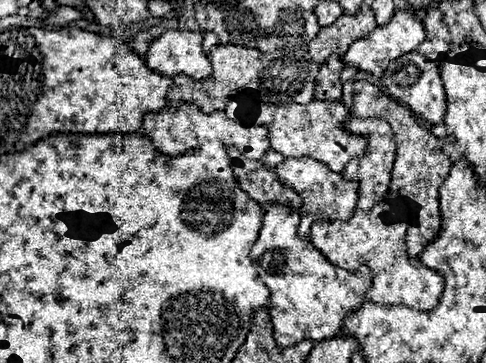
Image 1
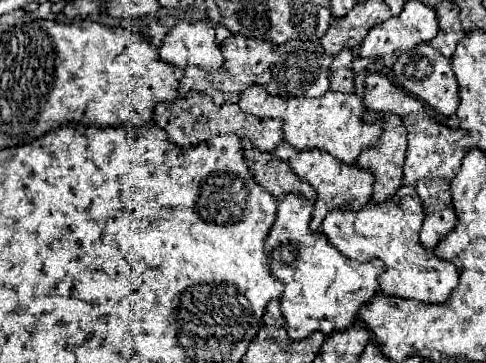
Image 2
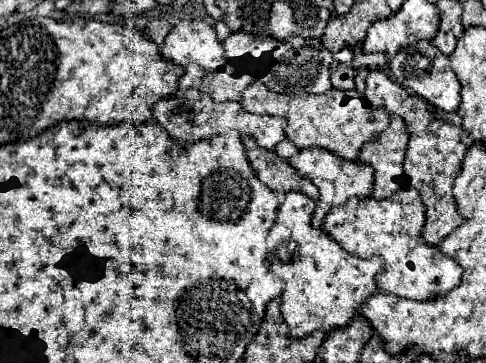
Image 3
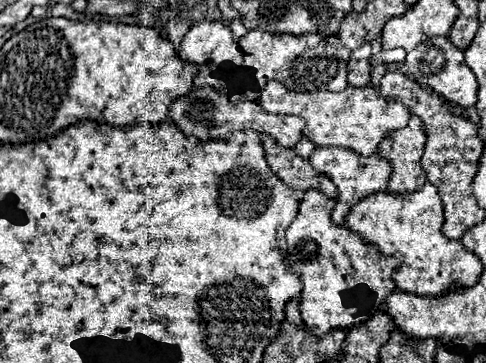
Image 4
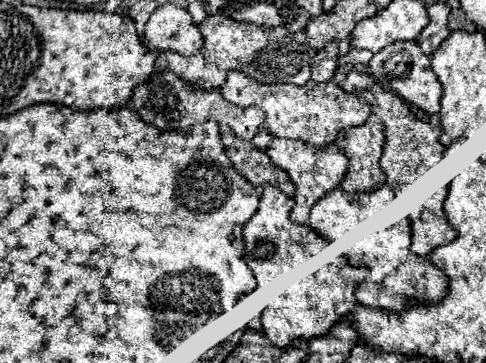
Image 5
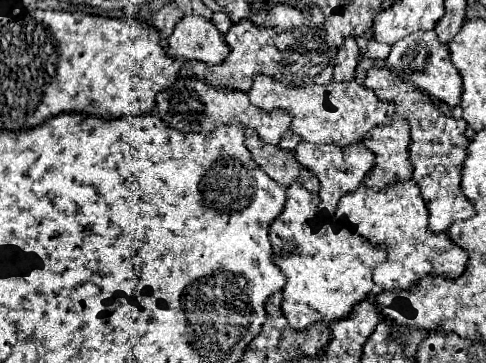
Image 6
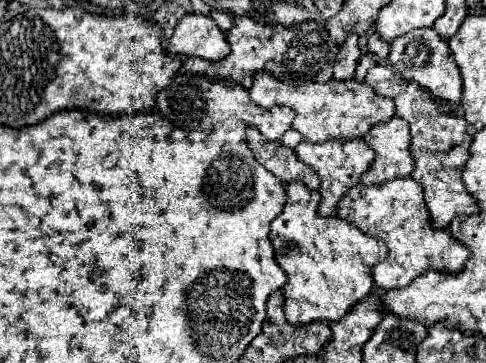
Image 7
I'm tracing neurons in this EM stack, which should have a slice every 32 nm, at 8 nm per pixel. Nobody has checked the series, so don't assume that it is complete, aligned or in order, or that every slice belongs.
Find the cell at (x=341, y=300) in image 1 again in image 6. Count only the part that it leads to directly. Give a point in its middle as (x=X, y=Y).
(x=329, y=270)

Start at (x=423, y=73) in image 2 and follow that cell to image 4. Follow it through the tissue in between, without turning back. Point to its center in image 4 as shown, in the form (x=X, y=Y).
(x=436, y=65)

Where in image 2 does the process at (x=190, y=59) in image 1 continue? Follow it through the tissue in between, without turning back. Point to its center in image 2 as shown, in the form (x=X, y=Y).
(x=187, y=45)

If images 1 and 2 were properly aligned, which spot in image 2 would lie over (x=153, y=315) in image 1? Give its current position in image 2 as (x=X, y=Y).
(x=165, y=309)

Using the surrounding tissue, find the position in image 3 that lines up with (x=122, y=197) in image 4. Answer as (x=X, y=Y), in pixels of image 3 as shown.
(x=104, y=194)

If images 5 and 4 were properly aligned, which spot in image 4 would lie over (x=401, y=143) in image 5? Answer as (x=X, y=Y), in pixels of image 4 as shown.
(x=442, y=140)

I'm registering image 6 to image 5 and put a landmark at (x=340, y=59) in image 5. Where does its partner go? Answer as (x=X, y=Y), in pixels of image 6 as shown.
(x=359, y=57)

